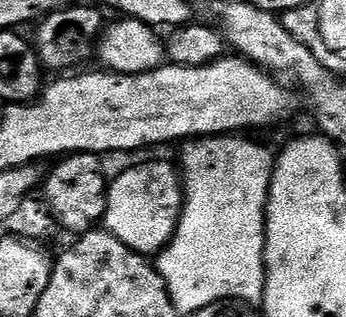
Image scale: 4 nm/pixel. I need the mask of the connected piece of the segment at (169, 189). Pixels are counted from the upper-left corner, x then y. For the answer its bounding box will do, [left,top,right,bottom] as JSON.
[103,160,186,254]

